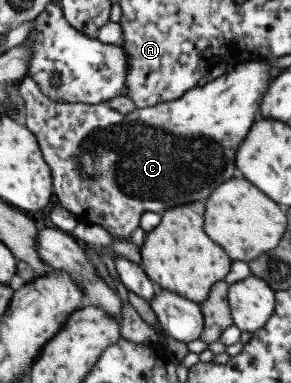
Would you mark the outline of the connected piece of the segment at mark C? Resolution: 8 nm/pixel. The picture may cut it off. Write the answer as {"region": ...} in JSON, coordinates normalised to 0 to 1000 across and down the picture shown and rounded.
{"region":[[[904,154],[856,157],[852,162],[825,162],[787,172],[780,185],[753,201],[711,214],[698,225],[670,225],[646,232],[625,251],[588,264],[560,264],[522,274],[519,279],[464,282],[450,295],[416,298],[392,285],[381,285],[361,269],[299,272],[299,269],[203,269],[175,264],[155,253],[124,225],[124,217],[100,201],[82,198],[58,211],[55,243],[76,258],[76,321],[120,355],[127,379],[134,381],[148,420],[168,433],[175,454],[179,501],[189,520],[223,543],[234,546],[268,582],[302,582],[354,593],[375,614],[381,614],[381,637],[371,655],[395,668],[440,676],[447,684],[485,697],[478,666],[481,642],[460,642],[436,632],[436,619],[464,595],[478,595],[478,569],[491,554],[553,556],[574,543],[608,540],[608,535],[636,535],[656,525],[691,525],[704,520],[753,478],[766,478],[773,467],[801,462],[808,452],[804,410],[821,373],[852,345],[863,324],[883,311],[893,264],[904,245],[914,243],[935,209],[935,180],[928,164]]]}

